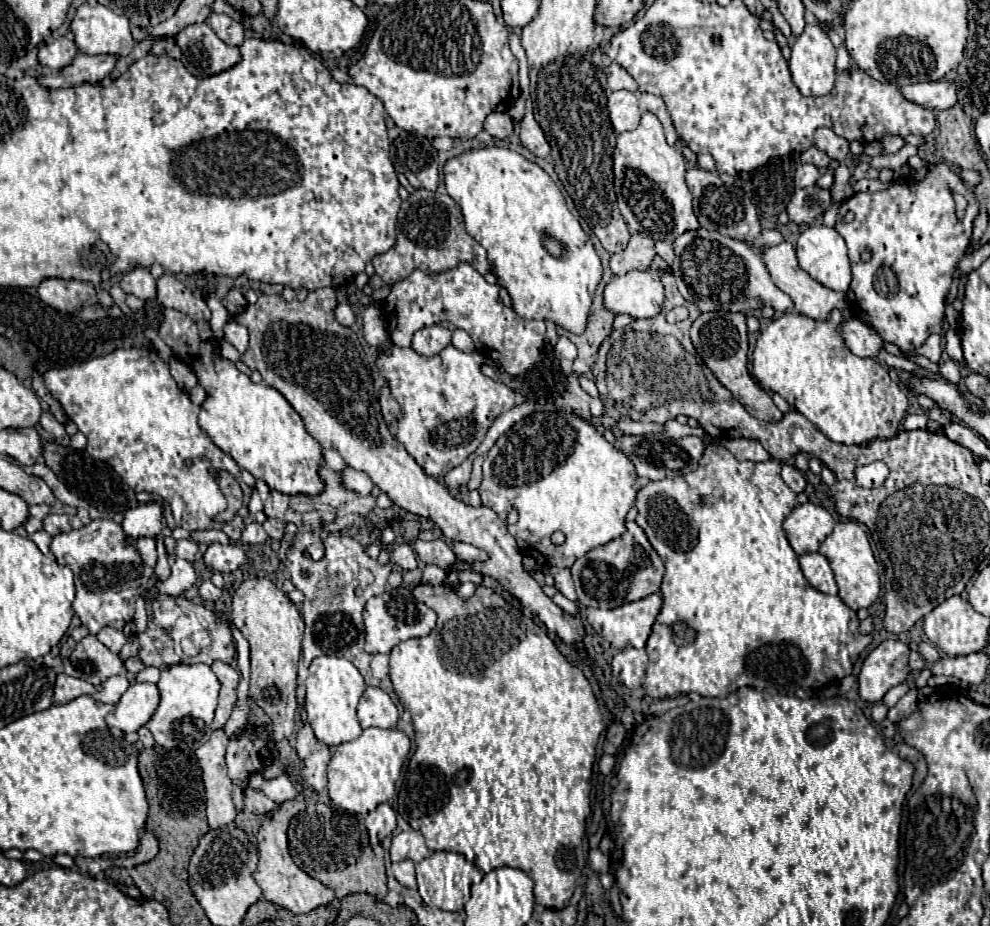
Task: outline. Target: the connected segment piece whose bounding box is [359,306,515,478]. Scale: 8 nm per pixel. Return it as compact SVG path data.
M365 306L359 310L359 316L363 318L365 342L379 352L375 366L383 376L383 380L389 384L393 398L401 406L401 418L397 422L397 440L405 446L405 450L409 450L415 462L429 476L435 476L435 478L445 476L449 470L459 466L471 452L477 450L487 430L495 422L495 418L515 406L513 390L501 382L493 382L481 372L483 356L479 352L461 352L455 346L447 346L435 356L421 356L413 348L399 348L395 344L391 344L391 348L385 350L385 344L389 342L389 338L387 338L387 326L381 310L377 306Z

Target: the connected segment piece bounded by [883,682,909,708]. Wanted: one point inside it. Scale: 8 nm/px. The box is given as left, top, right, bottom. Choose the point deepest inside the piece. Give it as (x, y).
(896, 692)

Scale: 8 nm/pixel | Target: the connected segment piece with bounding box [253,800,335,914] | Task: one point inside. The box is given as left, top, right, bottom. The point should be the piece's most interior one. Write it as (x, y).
(282, 881)

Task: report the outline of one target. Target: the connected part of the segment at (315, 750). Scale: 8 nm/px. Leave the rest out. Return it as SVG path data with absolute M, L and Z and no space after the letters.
M305 724L297 734L297 754L303 762L301 774L307 786L315 792L327 790L327 764L331 760L331 750L325 742L315 738L309 724Z

